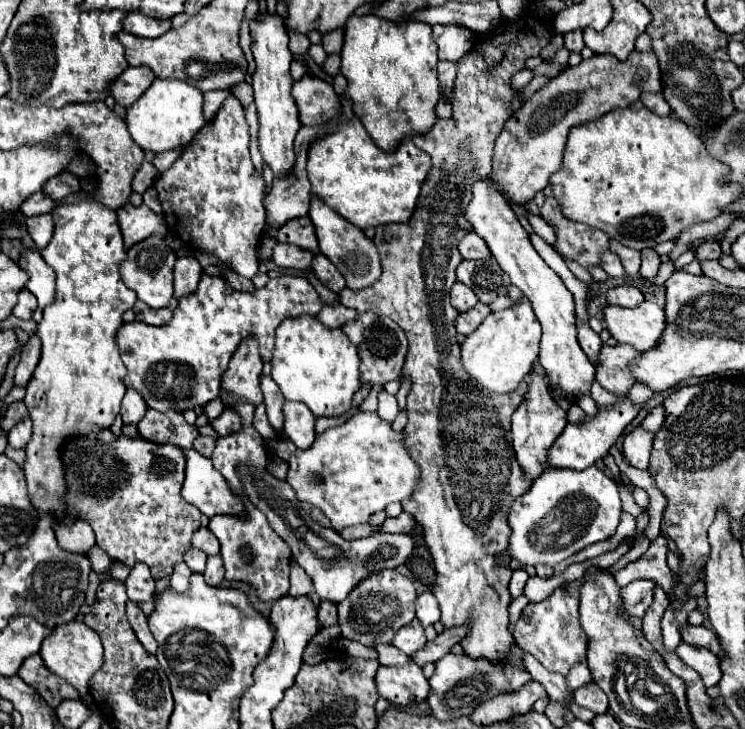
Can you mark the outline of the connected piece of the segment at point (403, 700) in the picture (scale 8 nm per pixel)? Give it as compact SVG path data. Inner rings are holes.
M412 661L402 667L380 667L374 681L378 695L398 707L420 703L430 693L428 679L424 677L422 669Z

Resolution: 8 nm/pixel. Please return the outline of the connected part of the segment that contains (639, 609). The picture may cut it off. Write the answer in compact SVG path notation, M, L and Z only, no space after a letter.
M638 579L622 587L622 611L626 617L644 617L654 599L656 581Z

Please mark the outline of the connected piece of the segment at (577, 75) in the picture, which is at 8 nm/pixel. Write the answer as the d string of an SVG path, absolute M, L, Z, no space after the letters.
M632 51L626 61L618 61L612 55L594 55L576 67L566 67L506 121L492 157L490 181L494 189L504 195L508 203L526 205L548 185L550 175L560 169L566 137L574 125L594 121L618 107L630 107L642 91L662 91L660 65L652 51Z

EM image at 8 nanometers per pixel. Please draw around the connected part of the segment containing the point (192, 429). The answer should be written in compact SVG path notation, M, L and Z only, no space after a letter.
M148 409L142 421L138 423L140 437L154 441L154 443L172 443L182 449L190 449L192 441L198 437L196 425L186 423L184 415L178 411L158 413Z

